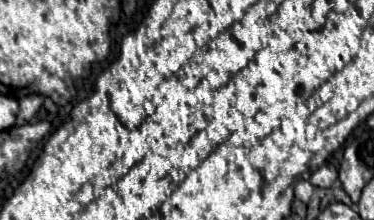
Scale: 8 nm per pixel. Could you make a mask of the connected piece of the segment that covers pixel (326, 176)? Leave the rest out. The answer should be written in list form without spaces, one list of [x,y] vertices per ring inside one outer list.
[[[323,164],[321,168],[317,168],[309,178],[309,182],[317,188],[329,188],[335,180],[337,180],[337,170],[329,164]]]

